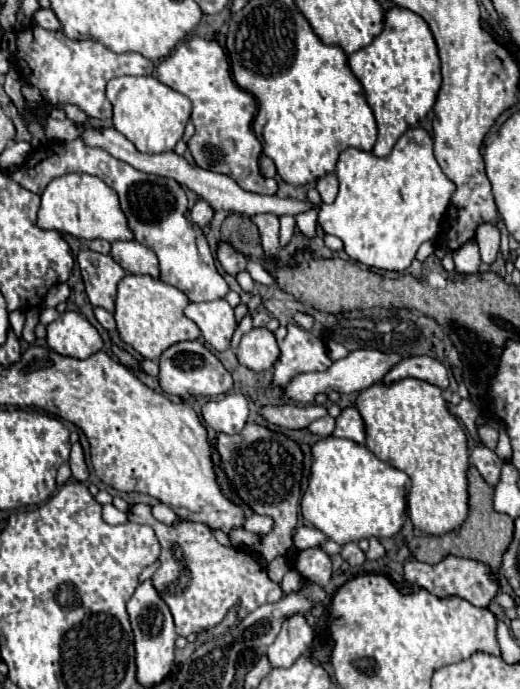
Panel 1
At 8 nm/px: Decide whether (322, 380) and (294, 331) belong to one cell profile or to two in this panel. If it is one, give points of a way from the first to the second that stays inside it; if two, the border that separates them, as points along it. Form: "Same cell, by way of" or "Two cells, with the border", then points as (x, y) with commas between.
Two cells, with the border (282, 391), (288, 383), (292, 382), (294, 377), (307, 372), (325, 371), (333, 362)

